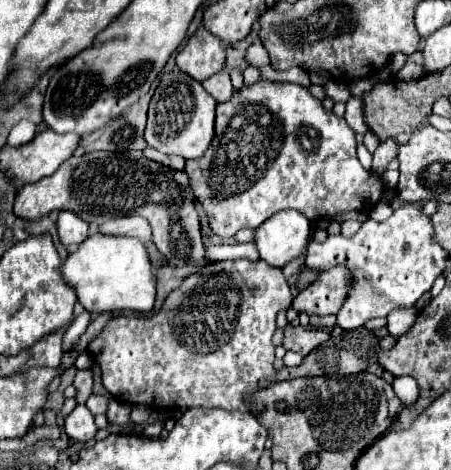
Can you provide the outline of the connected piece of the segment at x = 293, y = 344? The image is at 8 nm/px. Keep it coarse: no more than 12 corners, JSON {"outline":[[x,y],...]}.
{"outline":[[284,328],[282,346],[302,356],[330,338],[328,330]]}

